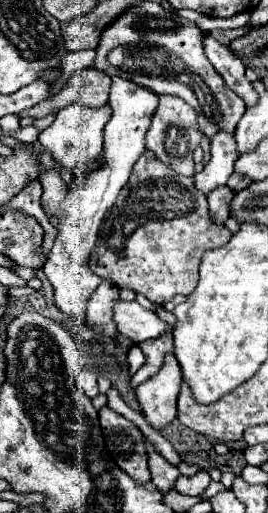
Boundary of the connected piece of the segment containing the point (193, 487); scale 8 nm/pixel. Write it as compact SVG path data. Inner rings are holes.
M200 470L200 472L196 472L194 476L180 476L180 478L176 480L176 486L174 486L174 488L176 488L180 494L200 496L200 494L208 488L208 484L210 484L208 472L206 472L206 470Z

